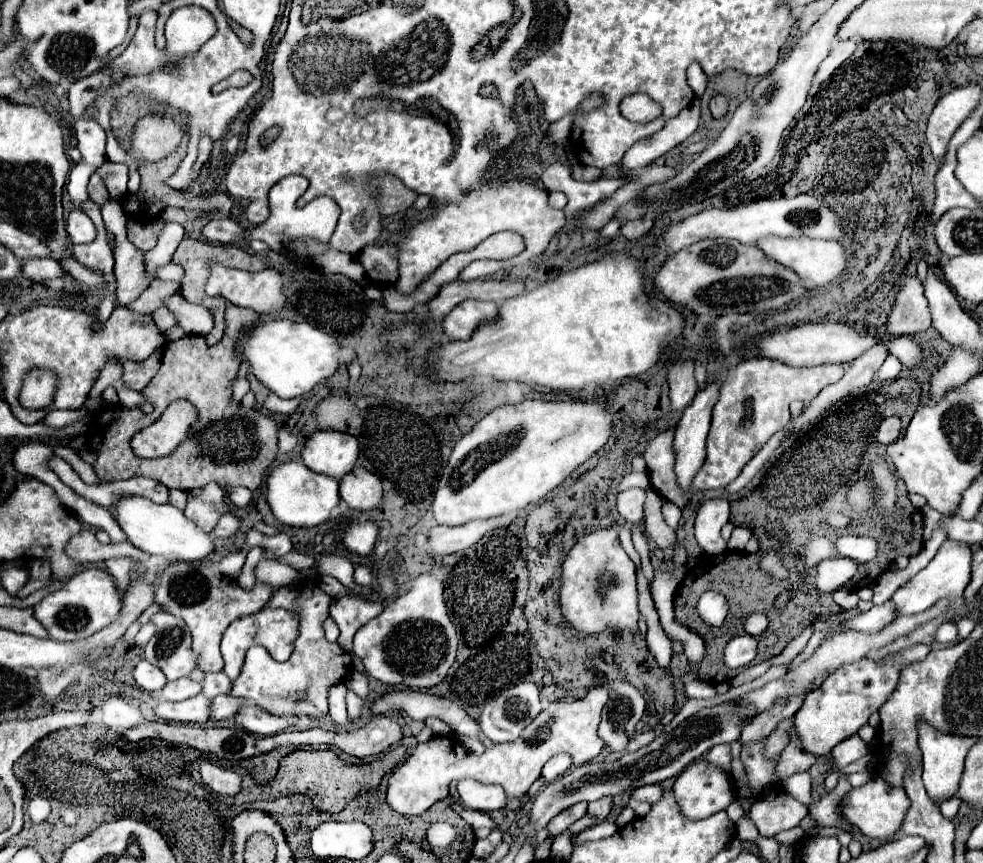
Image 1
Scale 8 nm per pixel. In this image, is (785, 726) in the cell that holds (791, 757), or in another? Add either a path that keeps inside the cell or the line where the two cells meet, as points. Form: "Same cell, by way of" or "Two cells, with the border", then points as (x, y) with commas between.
Two cells, with the border (776, 760), (780, 759), (786, 746), (789, 746), (791, 742), (790, 732), (795, 729)

